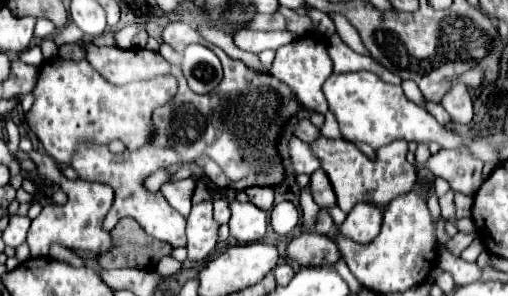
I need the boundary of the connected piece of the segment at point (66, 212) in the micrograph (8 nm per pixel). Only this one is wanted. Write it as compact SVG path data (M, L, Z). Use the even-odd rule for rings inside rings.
M33 149L29 156L36 164L39 172L48 180L61 186L65 190L65 194L69 196L67 204L63 204L63 206L57 206L57 204L43 206L41 214L31 222L31 228L27 234L31 256L33 258L49 256L49 246L53 242L59 242L71 250L79 250L83 254L93 254L93 256L107 252L111 248L111 236L109 236L109 232L105 232L101 228L101 224L103 224L103 218L109 212L111 204L113 204L113 188L109 184L101 184L101 182L85 182L85 180L65 178L59 172L57 164L55 167L54 160L38 150Z

